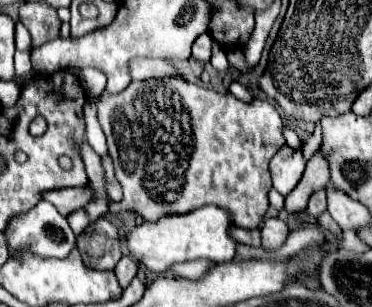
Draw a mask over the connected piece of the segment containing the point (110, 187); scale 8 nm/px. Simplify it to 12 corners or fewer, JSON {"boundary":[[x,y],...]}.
{"boundary":[[105,156],[107,192],[113,202],[121,202],[123,190],[115,180],[113,162]]}

